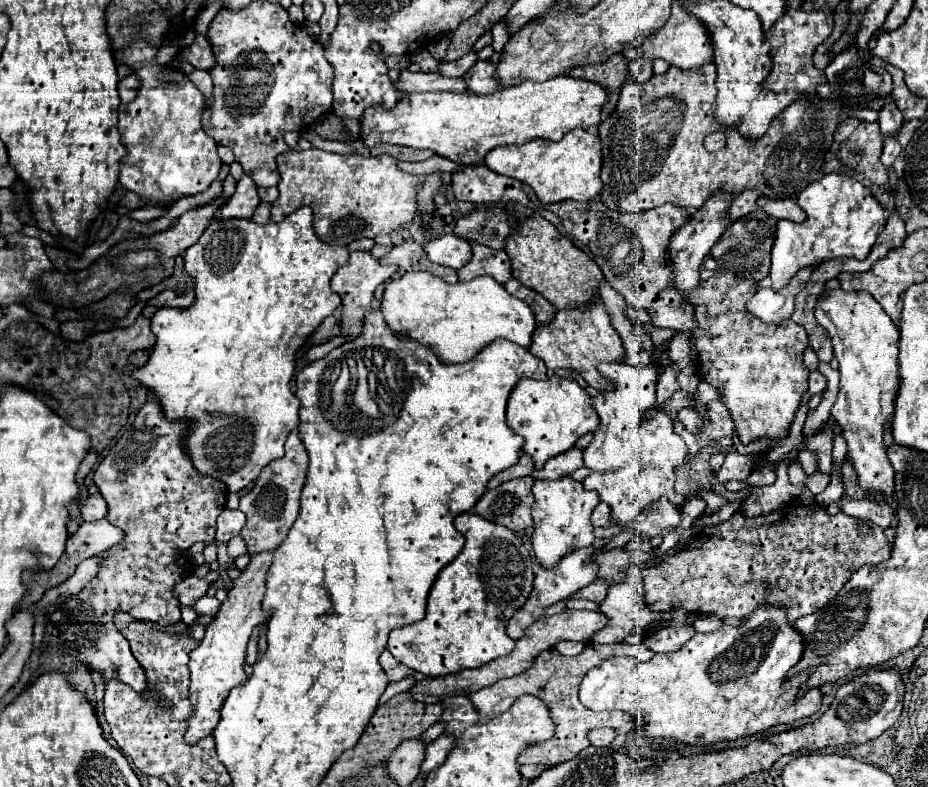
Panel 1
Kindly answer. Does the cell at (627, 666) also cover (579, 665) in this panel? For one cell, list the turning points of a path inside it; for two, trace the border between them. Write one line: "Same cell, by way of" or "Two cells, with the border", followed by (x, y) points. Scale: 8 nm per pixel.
Two cells, with the border (579, 693), (583, 677), (593, 667), (605, 661), (605, 659), (627, 655), (645, 663), (645, 661), (649, 661), (653, 657)

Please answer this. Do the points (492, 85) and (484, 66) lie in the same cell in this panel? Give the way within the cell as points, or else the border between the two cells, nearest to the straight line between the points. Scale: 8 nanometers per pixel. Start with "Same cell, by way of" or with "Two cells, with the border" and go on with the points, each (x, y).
Same cell, by way of (488, 85), (475, 80)

